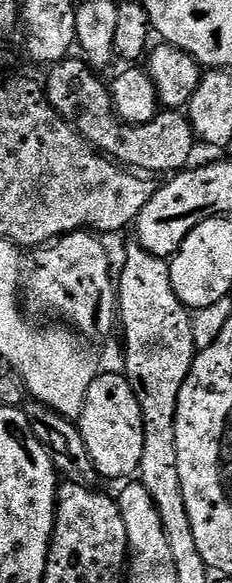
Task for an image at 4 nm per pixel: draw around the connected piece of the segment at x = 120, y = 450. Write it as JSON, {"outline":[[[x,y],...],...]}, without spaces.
{"outline":[[[126,374],[96,375],[93,385],[89,385],[89,393],[85,393],[85,409],[81,409],[77,426],[85,441],[85,449],[89,449],[89,457],[93,457],[93,465],[104,480],[127,481],[138,472],[141,465],[141,453],[145,453],[145,425],[141,417],[141,405],[137,405],[137,393],[133,393],[133,385],[129,385]]]}

